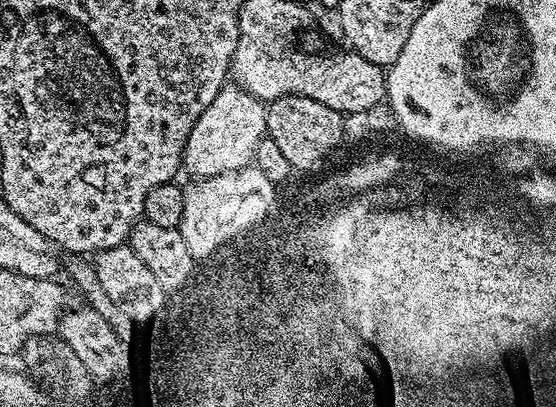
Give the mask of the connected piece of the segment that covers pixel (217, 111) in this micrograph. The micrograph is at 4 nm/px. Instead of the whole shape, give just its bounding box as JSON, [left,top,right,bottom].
[183,82,268,178]

